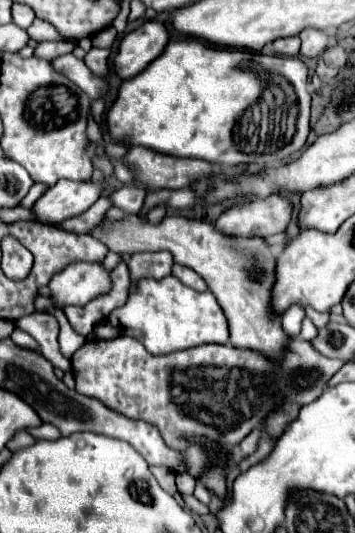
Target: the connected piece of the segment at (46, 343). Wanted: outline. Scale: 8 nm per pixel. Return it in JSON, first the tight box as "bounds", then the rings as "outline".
{"bounds":[16,313,71,371],"outline":[[[32,313],[32,315],[20,317],[16,321],[16,327],[20,327],[26,333],[30,333],[38,341],[42,355],[48,361],[52,361],[54,367],[58,367],[62,371],[71,370],[70,359],[65,358],[59,349],[58,335],[60,333],[60,325],[56,317],[52,317],[48,313]]]}

